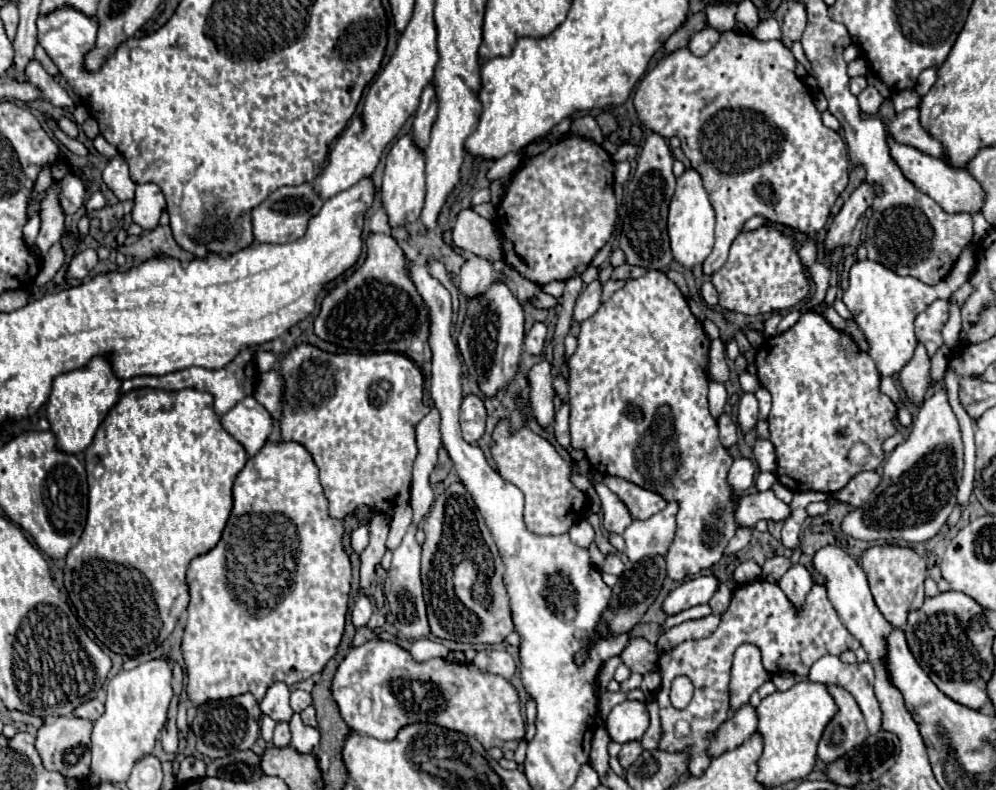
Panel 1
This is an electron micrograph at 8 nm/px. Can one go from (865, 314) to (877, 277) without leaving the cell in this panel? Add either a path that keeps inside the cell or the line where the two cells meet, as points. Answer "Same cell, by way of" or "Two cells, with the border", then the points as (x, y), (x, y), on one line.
Same cell, by way of (870, 295)

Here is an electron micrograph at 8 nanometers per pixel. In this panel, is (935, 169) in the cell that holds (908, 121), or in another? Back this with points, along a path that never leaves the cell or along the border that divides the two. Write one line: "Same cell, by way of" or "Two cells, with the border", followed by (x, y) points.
Two cells, with the border (887, 132), (897, 142), (901, 142), (901, 144), (913, 146), (913, 148), (933, 156), (933, 158), (948, 161)

